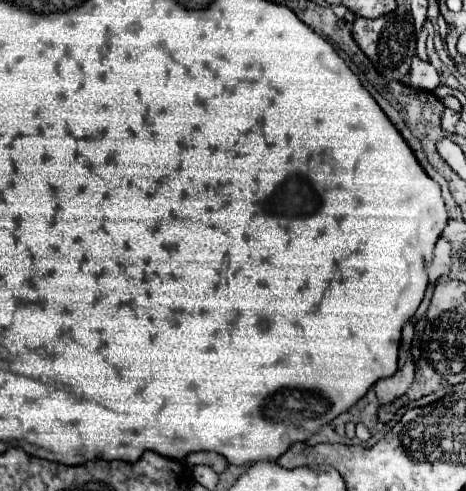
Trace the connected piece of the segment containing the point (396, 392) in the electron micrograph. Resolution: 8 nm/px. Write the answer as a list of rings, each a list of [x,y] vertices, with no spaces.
[[[404,346],[400,348],[400,362],[398,362],[398,372],[388,376],[388,378],[382,378],[376,382],[374,390],[376,390],[376,396],[380,400],[380,404],[388,404],[396,398],[400,398],[408,388],[410,384],[414,382],[414,358],[410,354],[410,350],[406,350]]]

